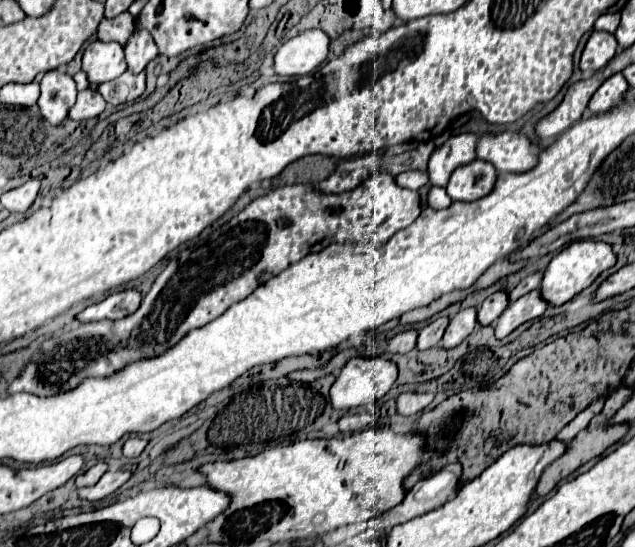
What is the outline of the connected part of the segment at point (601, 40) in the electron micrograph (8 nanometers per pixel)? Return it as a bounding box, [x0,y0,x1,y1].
[580,32,616,72]

